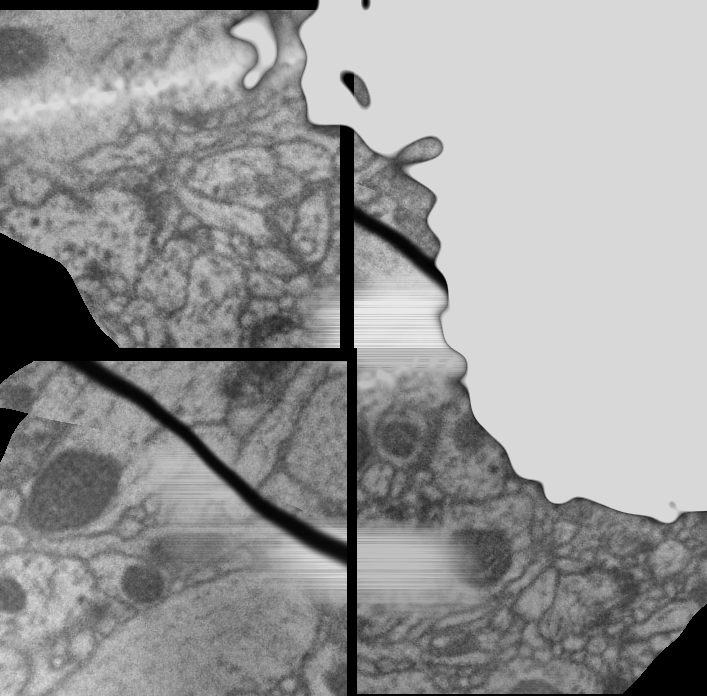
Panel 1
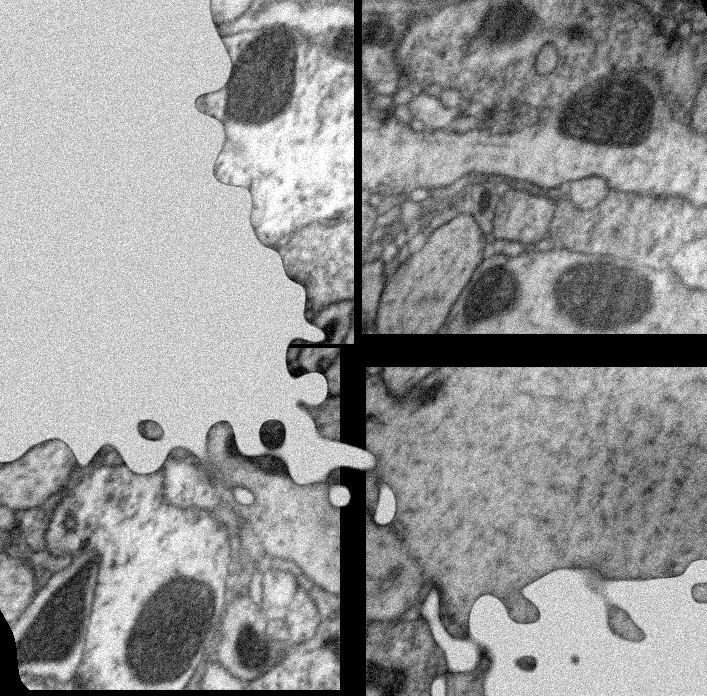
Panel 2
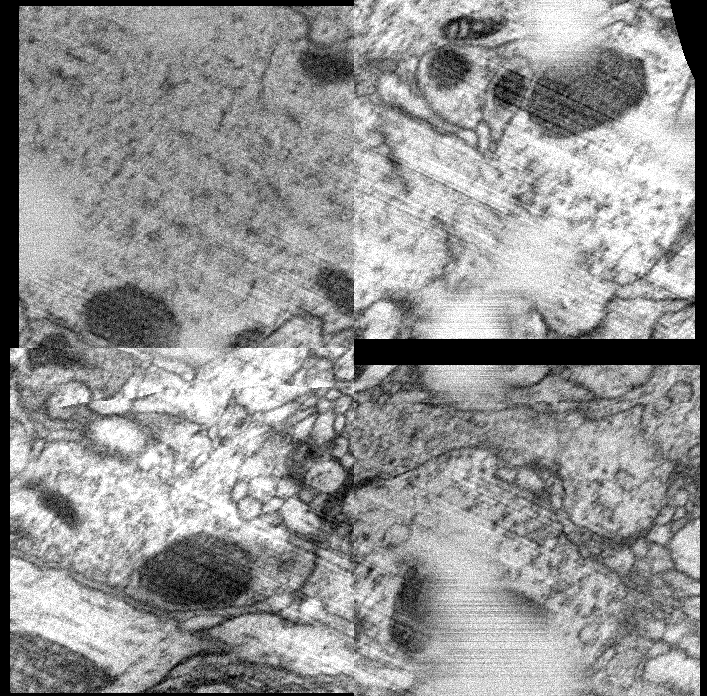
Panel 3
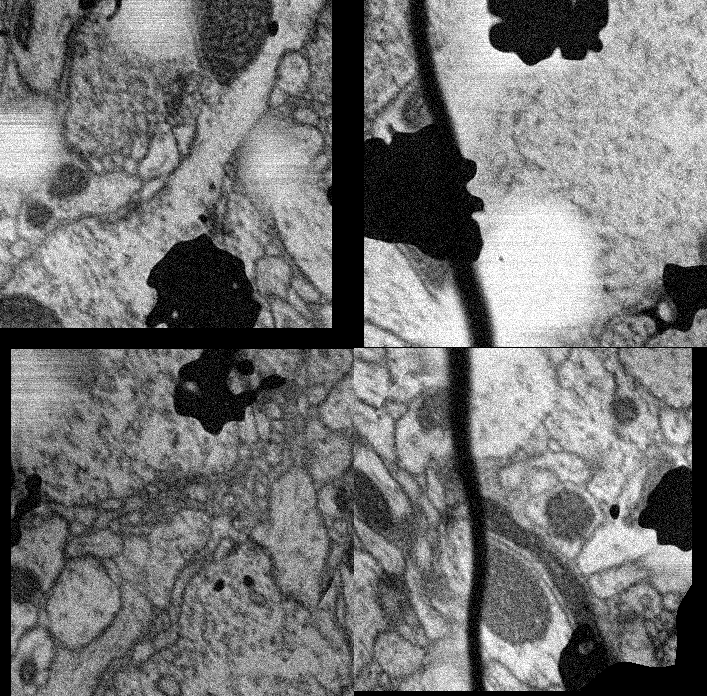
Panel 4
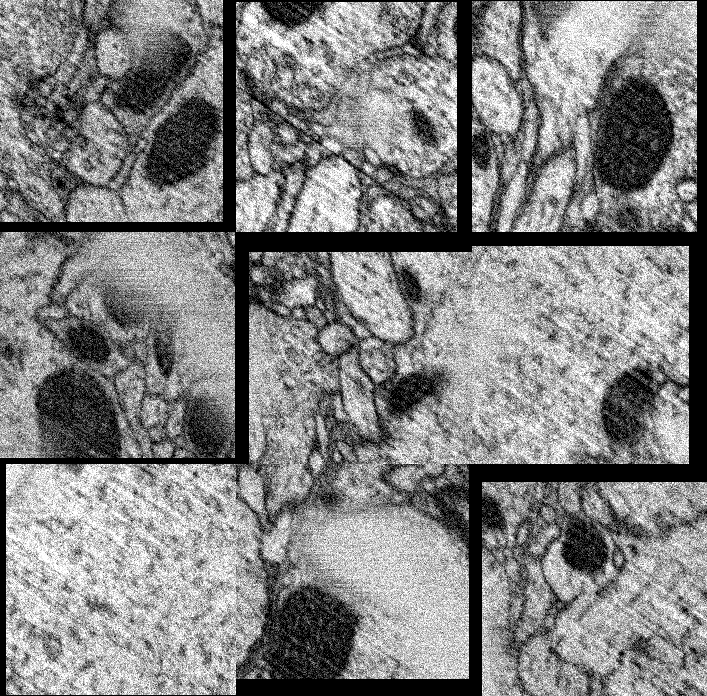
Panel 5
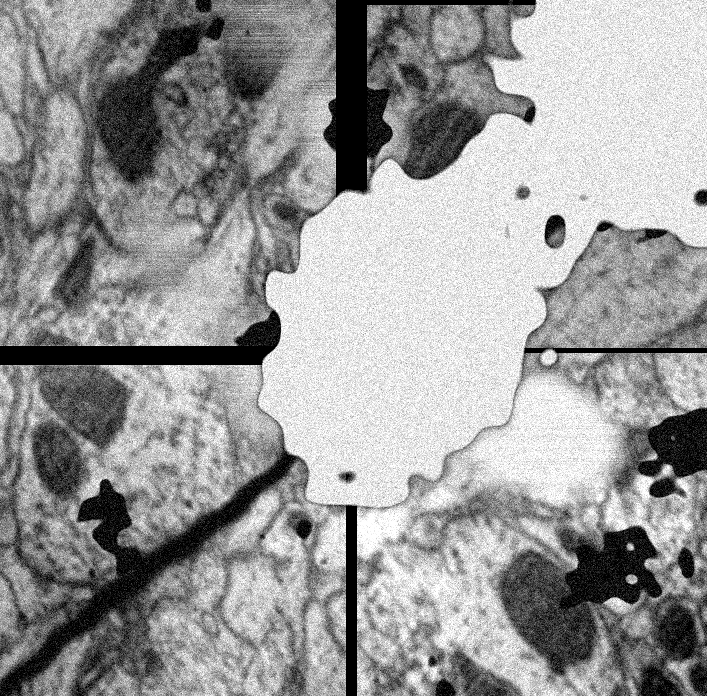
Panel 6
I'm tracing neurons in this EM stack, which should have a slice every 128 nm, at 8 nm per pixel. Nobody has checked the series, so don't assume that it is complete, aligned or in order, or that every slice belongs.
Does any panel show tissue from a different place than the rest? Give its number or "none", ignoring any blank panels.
1

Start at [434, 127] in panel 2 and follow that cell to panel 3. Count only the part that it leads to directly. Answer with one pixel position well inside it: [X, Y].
[295, 513]

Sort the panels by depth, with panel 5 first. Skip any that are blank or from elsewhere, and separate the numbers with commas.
5, 3, 6, 2, 4

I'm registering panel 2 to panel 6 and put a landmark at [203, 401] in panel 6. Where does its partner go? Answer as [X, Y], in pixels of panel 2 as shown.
[303, 205]

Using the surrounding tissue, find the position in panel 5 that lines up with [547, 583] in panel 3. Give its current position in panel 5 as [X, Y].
[323, 20]

